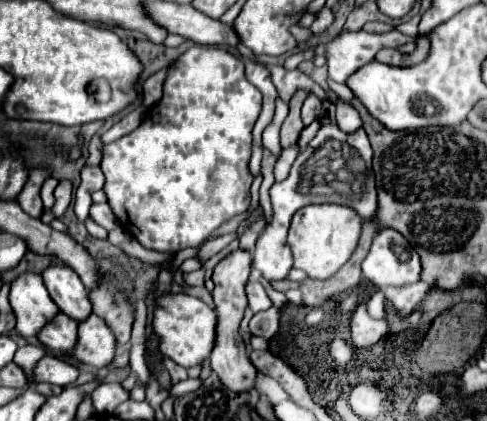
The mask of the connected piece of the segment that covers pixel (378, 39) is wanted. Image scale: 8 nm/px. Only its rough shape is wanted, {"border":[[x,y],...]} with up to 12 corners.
{"border":[[396,29],[384,35],[342,31],[320,45],[328,77],[346,81],[374,61],[382,47],[398,47],[416,37]]}

